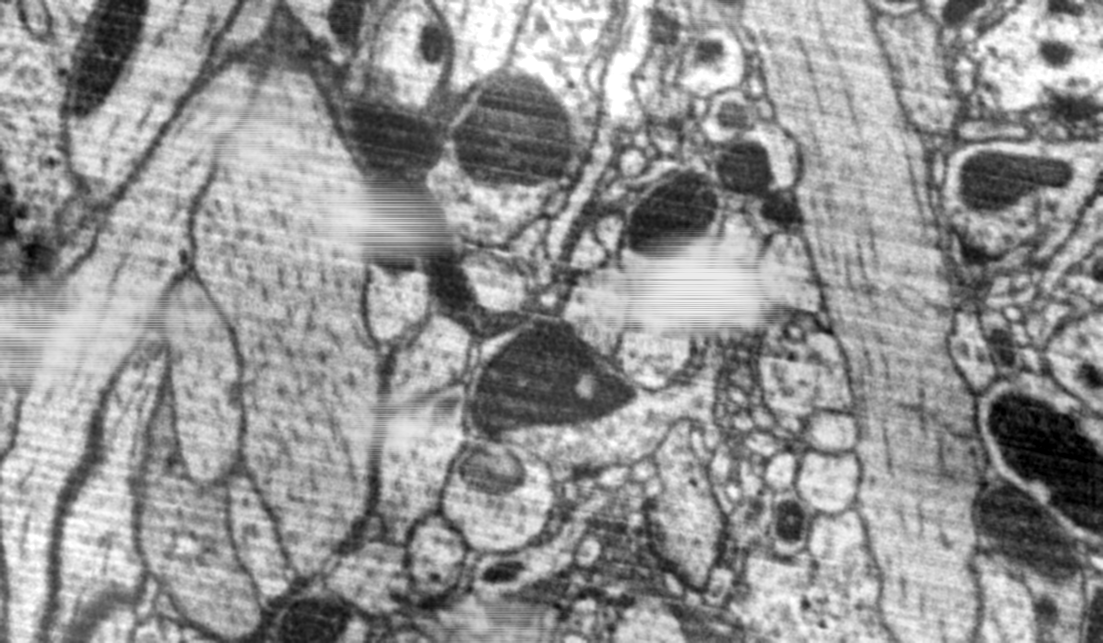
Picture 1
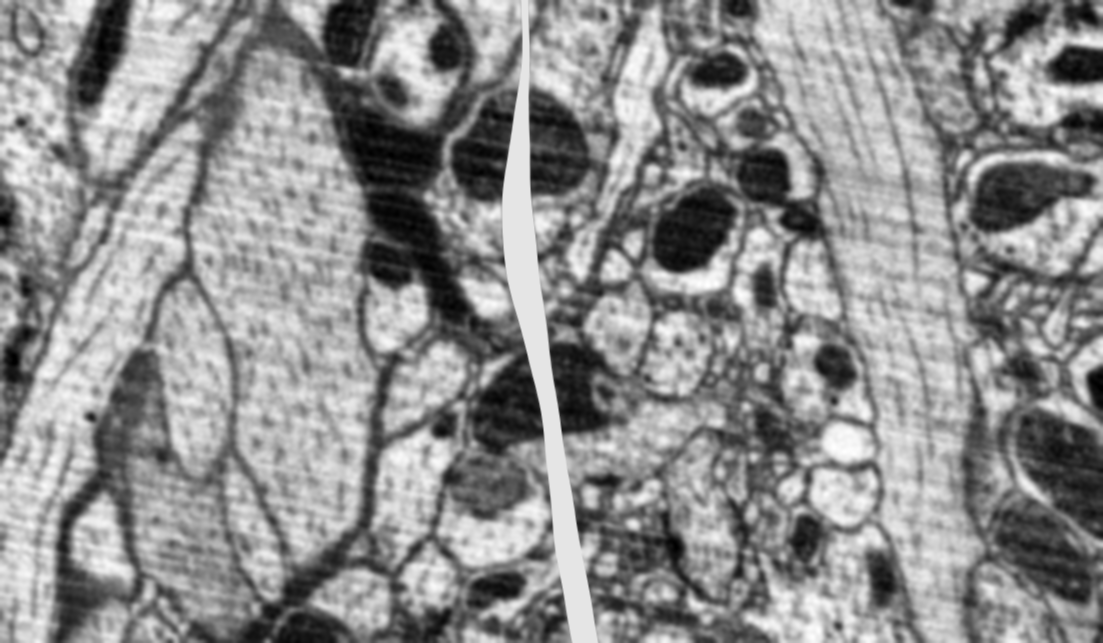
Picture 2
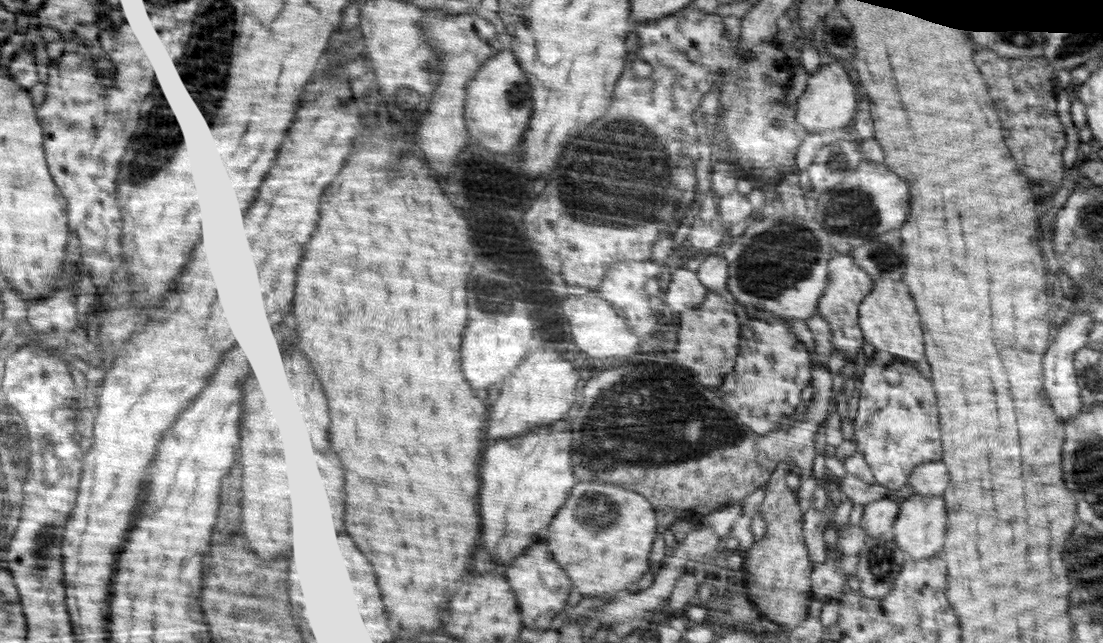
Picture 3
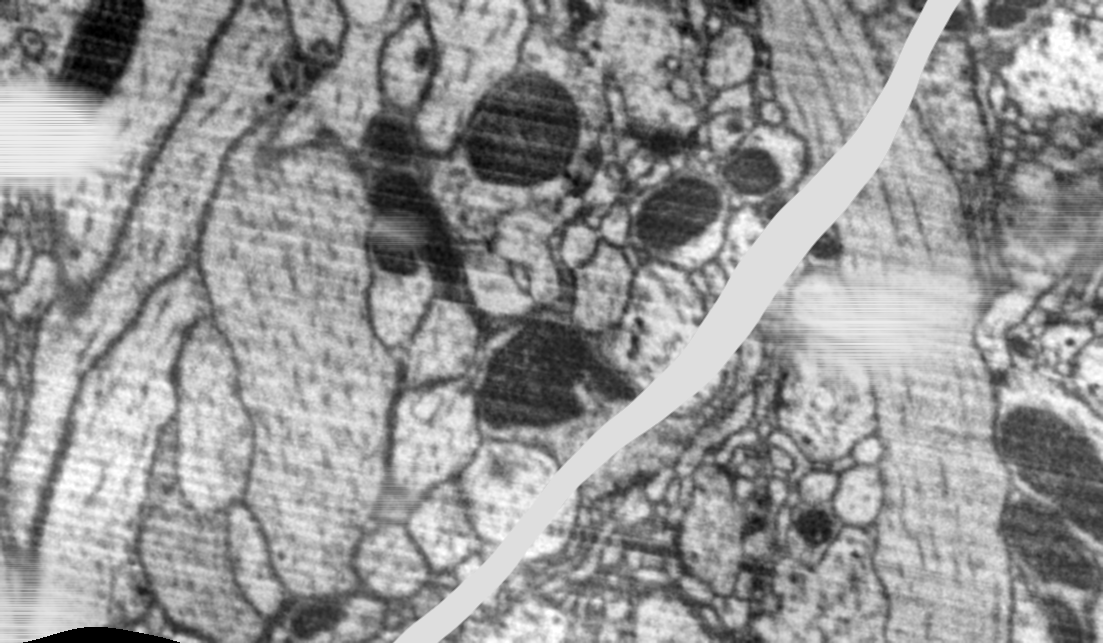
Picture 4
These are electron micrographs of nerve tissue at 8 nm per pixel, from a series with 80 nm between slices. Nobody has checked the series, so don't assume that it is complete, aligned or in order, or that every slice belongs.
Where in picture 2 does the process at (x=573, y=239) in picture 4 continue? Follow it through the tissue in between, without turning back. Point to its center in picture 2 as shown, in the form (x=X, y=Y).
(x=616, y=271)

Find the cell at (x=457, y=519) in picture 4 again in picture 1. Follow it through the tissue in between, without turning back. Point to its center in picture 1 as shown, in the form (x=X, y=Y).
(x=434, y=553)

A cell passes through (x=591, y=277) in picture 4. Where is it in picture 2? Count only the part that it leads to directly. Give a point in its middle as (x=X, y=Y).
(x=618, y=324)

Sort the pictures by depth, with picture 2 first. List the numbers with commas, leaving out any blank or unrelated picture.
2, 1, 3, 4

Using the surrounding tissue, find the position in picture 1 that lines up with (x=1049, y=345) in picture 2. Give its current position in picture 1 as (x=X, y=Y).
(x=1030, y=334)

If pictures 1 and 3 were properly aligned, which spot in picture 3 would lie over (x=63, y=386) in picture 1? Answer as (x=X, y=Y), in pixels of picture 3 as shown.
(x=126, y=445)

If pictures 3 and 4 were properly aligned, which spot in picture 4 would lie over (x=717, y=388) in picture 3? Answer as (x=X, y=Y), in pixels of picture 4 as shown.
(x=605, y=348)

